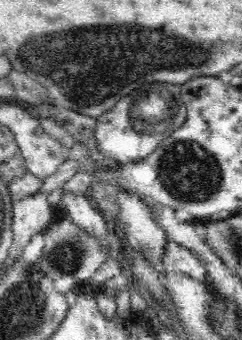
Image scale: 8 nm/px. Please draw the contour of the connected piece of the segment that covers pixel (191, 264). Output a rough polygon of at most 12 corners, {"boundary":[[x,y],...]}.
{"boundary":[[167,243],[163,271],[184,273],[201,282],[207,273],[195,253]]}

